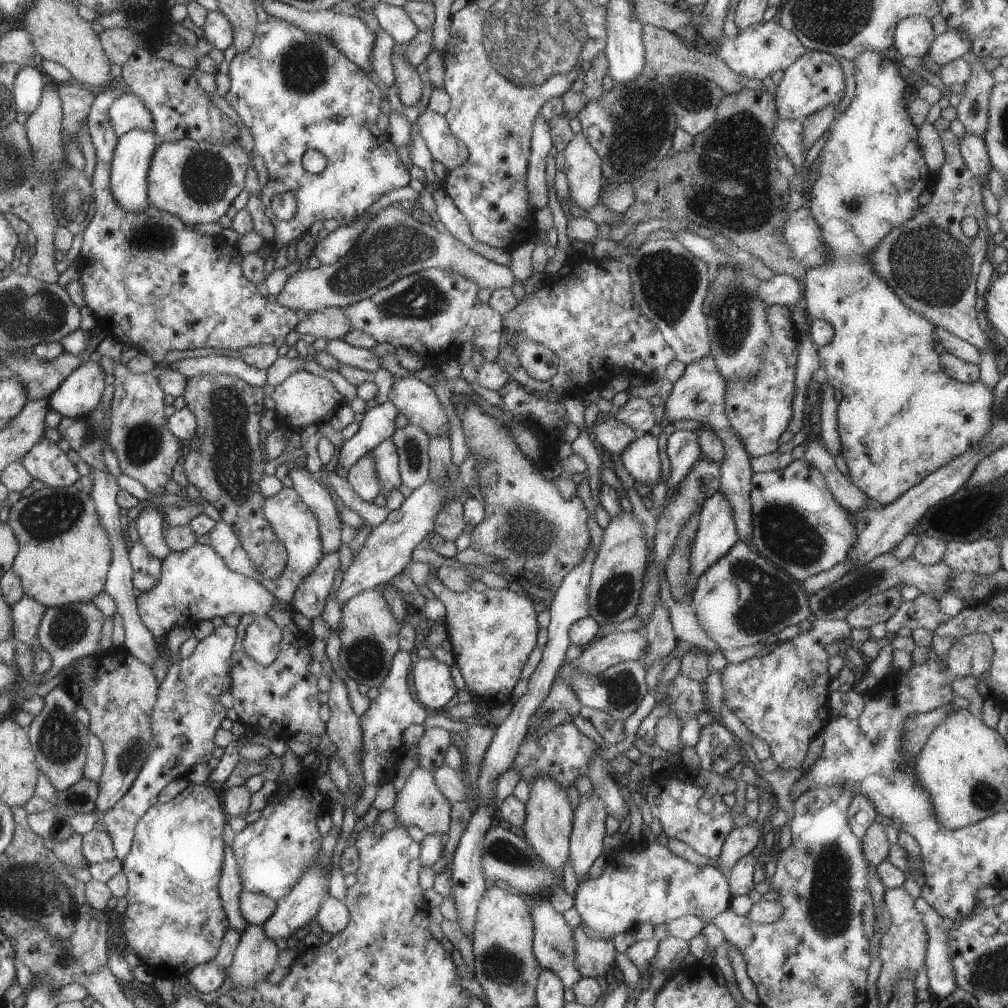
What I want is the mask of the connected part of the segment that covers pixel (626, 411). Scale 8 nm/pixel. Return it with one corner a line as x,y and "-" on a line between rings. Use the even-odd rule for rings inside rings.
630,397
629,400
620,406
614,415
618,422
624,422
632,430
639,434
650,433
650,430
658,423
659,417
655,415
655,410
649,400

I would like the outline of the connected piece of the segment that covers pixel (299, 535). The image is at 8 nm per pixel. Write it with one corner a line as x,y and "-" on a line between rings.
283,487
275,496
266,497
262,510
279,542
287,549
286,570
276,580
270,580
264,576
248,576
247,578
262,584
262,587
266,588
278,601
291,605
296,588
306,580
306,576
320,564
320,560
325,556
322,540
320,540
318,520
294,488

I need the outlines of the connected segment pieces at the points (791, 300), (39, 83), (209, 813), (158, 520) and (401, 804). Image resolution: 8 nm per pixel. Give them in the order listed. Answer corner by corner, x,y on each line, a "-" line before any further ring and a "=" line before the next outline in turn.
776,274
758,284
758,298
766,305
781,305
790,308
801,304
804,299
800,281
786,274
=
24,67
14,82
14,104
17,112
32,114
42,100
42,94
49,78
39,67
=
189,783
170,802
150,808
136,826
130,853
123,861
123,872
129,883
123,931
130,951
155,979
175,981
186,977
192,968
215,959
220,951
224,932
229,928
219,894
225,854
222,831
228,819
214,788
207,783
=
144,508
134,522
140,535
139,541
144,544
146,552
152,558
164,560
172,553
165,540
165,531
162,528
164,518
161,512
156,508
=
418,767
408,776
404,788
398,792
394,809
398,825
404,826
405,829
406,827
416,826
422,829
428,836
430,834
440,834
440,836
447,839
450,830
452,805
448,798
444,797
440,788
438,788
434,778
434,771
430,772
422,767

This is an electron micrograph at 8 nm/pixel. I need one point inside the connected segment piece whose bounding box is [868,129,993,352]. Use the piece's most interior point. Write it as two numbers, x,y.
933,267

